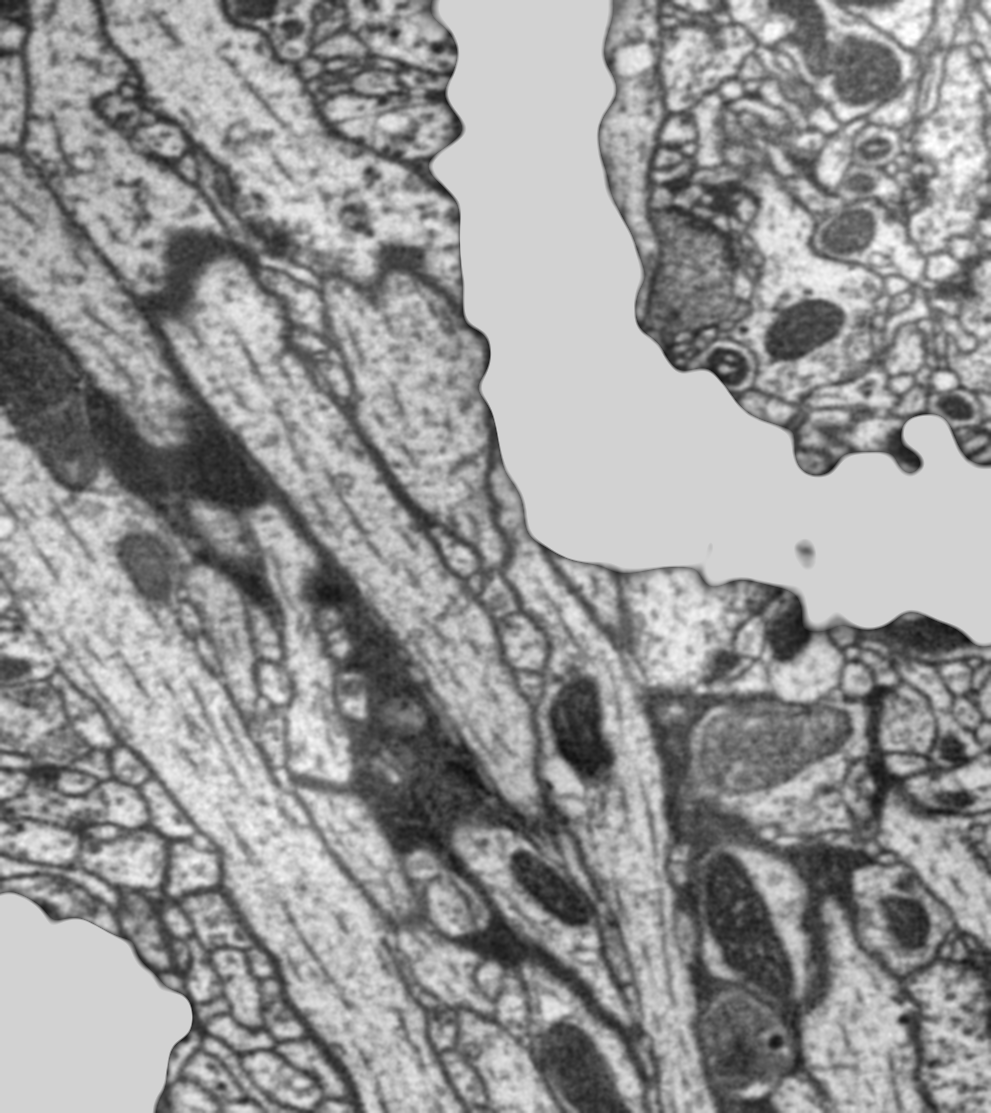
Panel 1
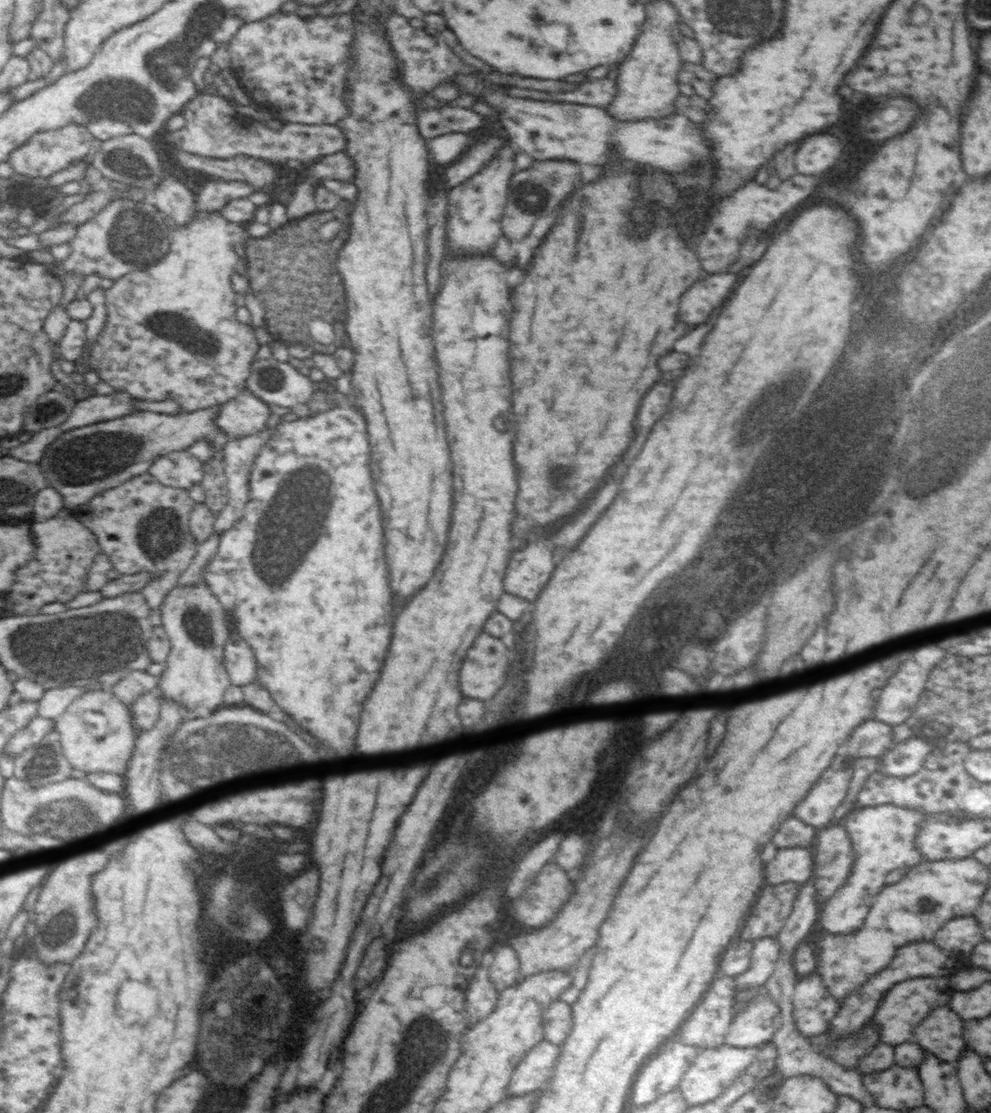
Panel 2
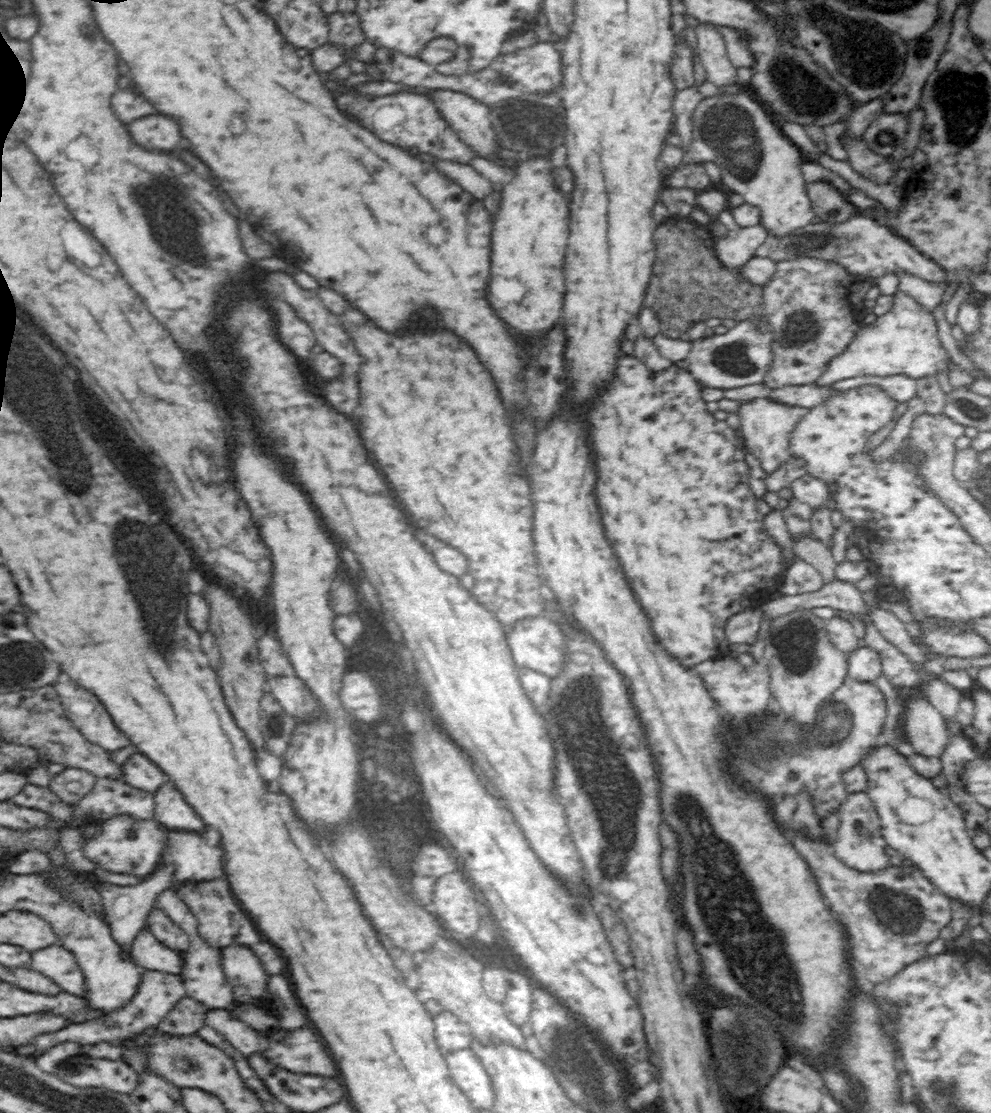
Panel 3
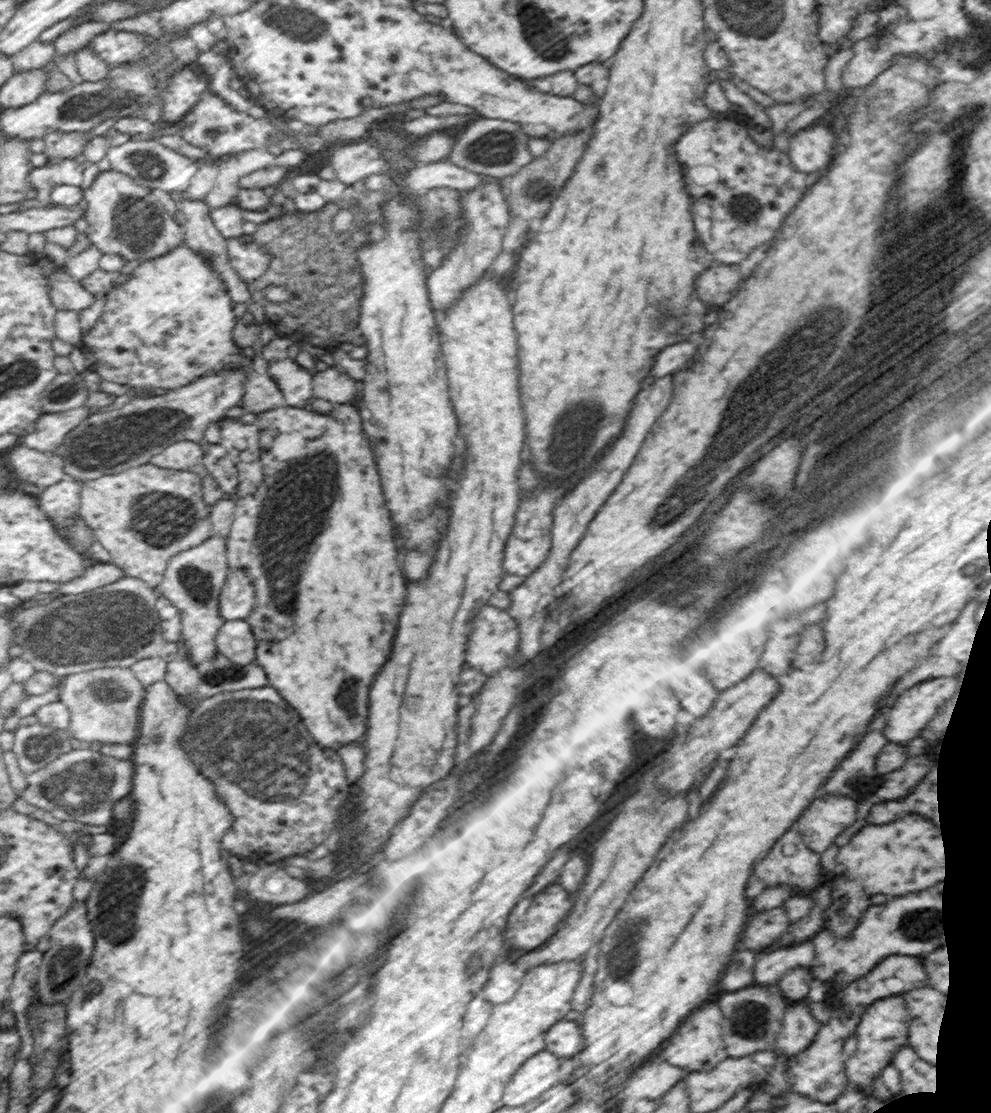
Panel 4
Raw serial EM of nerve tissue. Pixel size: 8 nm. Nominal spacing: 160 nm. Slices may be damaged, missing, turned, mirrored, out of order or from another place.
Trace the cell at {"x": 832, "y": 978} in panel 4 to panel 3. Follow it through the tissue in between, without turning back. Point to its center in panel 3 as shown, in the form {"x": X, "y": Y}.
{"x": 111, "y": 979}

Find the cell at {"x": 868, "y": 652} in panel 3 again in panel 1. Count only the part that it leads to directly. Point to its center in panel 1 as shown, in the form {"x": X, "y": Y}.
{"x": 858, "y": 682}

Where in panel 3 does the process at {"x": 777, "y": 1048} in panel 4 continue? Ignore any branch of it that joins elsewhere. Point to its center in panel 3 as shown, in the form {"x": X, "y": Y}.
{"x": 159, "y": 992}

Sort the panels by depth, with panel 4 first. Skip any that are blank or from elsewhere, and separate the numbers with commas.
4, 2, 1, 3

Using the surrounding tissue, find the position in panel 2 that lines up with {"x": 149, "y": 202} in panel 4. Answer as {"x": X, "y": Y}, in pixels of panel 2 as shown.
{"x": 142, "y": 213}

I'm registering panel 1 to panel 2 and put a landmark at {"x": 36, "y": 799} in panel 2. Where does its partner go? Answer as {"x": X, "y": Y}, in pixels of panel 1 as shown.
{"x": 959, "y": 779}

